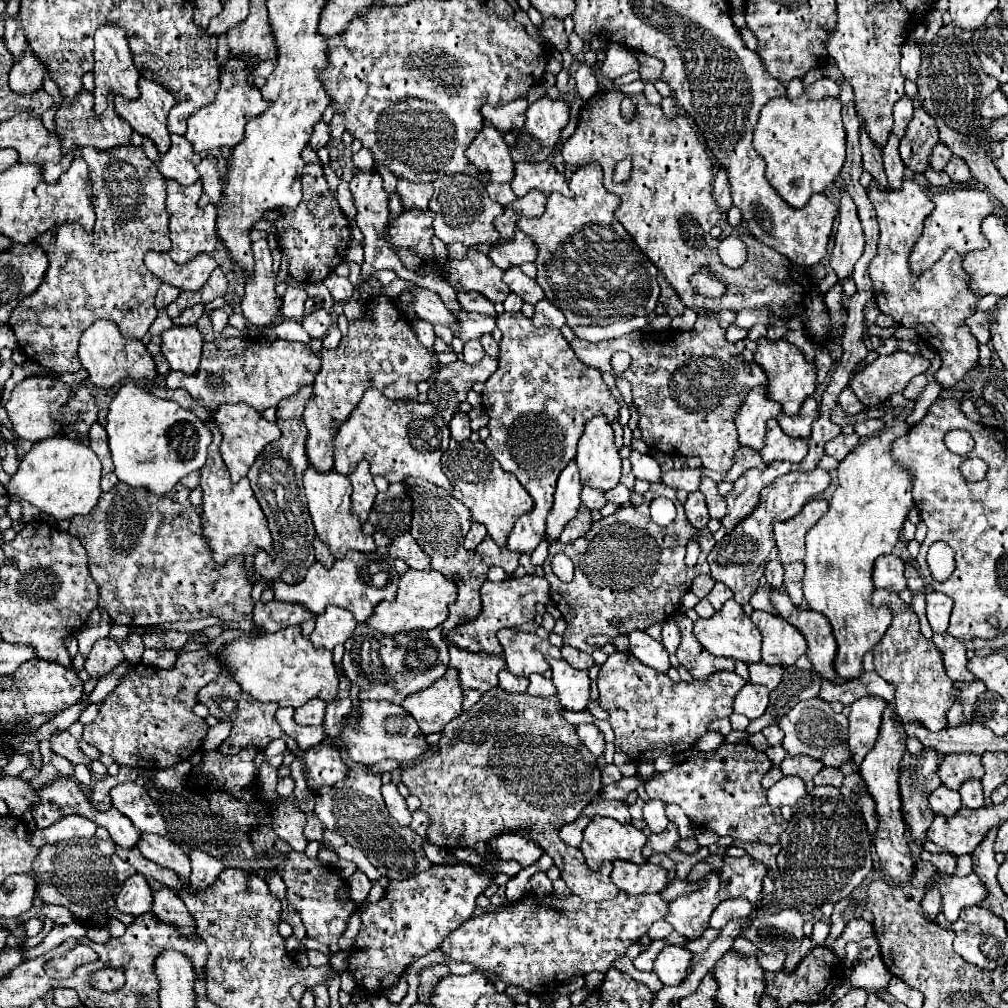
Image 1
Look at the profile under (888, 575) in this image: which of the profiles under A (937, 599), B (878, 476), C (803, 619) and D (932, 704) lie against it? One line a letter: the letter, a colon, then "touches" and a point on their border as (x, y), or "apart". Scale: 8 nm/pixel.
A: apart
B: touches (873, 567)
C: apart
D: touches (888, 589)

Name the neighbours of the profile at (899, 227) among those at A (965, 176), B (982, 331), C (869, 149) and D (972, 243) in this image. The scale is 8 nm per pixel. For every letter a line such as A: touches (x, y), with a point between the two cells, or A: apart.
A: apart
B: touches (970, 329)
C: touches (881, 186)
D: touches (920, 236)

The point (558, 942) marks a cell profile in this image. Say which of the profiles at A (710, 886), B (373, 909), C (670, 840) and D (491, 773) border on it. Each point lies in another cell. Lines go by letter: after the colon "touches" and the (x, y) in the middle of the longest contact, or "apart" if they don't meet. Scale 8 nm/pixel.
A: touches (667, 911)
B: touches (454, 930)
C: apart
D: touches (595, 901)

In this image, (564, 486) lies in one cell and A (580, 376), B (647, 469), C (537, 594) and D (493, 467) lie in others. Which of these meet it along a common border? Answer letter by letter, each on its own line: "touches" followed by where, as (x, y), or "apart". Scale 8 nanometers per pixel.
A: touches (553, 497)
B: apart
C: apart
D: apart

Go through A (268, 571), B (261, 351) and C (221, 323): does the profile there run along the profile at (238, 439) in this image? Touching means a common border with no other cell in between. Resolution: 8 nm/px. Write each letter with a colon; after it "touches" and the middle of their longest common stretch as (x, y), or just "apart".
A: touches (266, 446)
B: touches (239, 402)
C: apart

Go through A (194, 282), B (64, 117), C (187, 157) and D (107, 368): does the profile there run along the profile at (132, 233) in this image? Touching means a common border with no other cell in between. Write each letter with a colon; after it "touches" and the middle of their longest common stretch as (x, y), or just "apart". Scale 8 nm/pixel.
A: touches (149, 268)
B: touches (104, 148)
C: touches (153, 163)
D: touches (91, 324)

